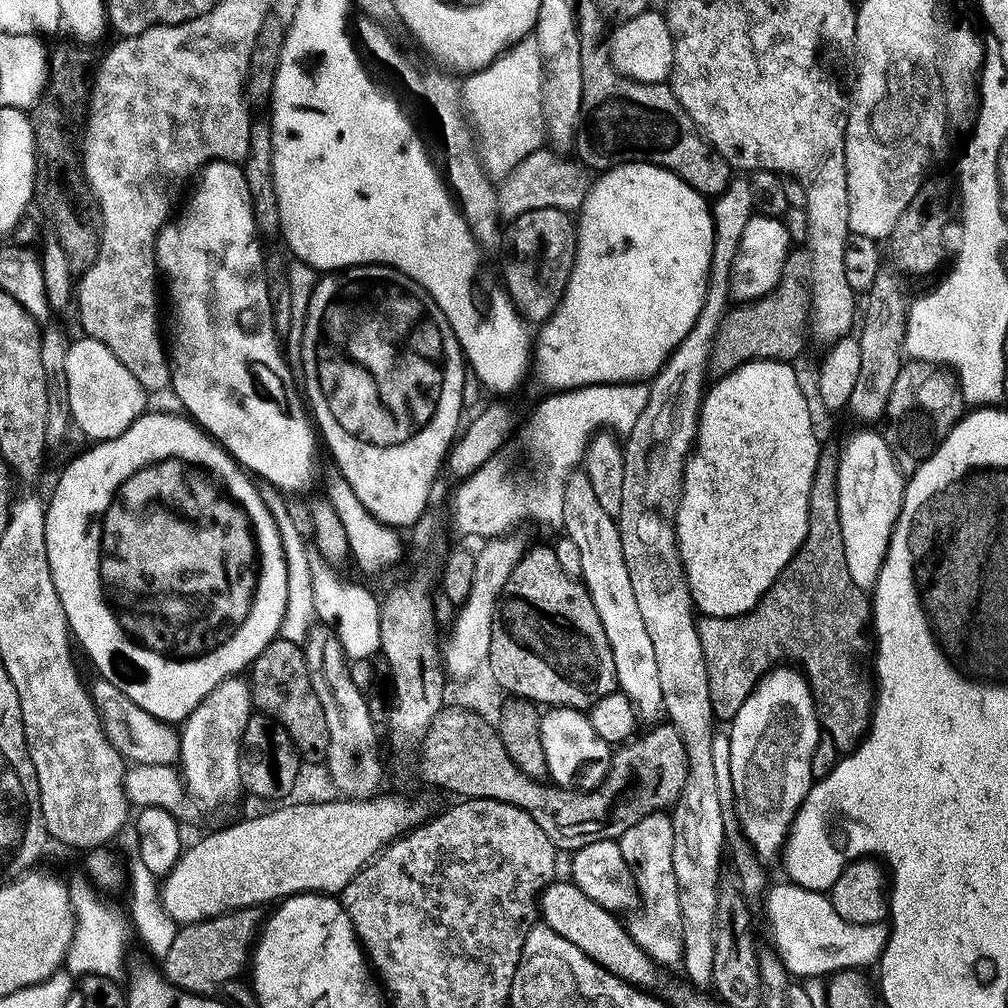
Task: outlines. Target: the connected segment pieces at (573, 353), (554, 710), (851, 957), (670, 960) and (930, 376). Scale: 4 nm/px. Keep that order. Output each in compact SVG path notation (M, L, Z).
M630 162L619 164L601 171L600 176L591 181L584 204L578 210L578 227L576 230L576 261L570 274L570 282L560 299L558 310L549 320L539 325L534 336L534 347L530 357L530 376L536 379L545 389L545 393L563 392L570 388L585 388L591 384L627 384L644 382L659 372L661 366L668 361L668 355L675 350L690 334L690 326L694 326L694 318L698 318L698 310L702 310L702 302L708 289L708 271L714 250L714 222L712 221L712 204L709 197L699 192L694 186L669 168L646 162Z
M549 707L540 717L540 734L548 776L557 788L593 792L607 781L613 749L596 735L591 719L581 709Z
M773 883L762 903L768 928L772 931L771 947L793 977L824 978L845 968L866 970L868 966L875 967L879 963L891 932L887 921L851 924L838 914L825 893L823 896L816 888L783 883Z
M651 812L642 822L626 830L618 841L622 858L632 871L644 916L630 924L634 942L663 967L679 967L683 961L684 939L678 906L678 882L674 878L674 826L671 815Z
M908 360L901 365L882 417L880 433L903 475L916 472L917 466L944 440L965 410L960 385L953 373L924 360Z

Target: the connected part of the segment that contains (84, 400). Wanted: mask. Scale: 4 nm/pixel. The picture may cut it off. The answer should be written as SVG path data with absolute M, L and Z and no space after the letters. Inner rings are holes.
M87 338L73 339L65 352L62 367L64 384L68 387L67 414L89 436L89 441L109 440L125 432L139 416L144 415L146 393L140 383L105 344Z

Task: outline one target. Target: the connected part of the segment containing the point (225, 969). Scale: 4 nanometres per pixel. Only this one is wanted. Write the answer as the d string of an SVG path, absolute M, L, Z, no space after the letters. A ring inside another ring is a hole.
M257 907L240 908L200 923L181 925L169 939L164 960L160 962L164 978L192 995L215 993L225 982L237 979L242 968L247 967L251 946L262 922L259 912Z

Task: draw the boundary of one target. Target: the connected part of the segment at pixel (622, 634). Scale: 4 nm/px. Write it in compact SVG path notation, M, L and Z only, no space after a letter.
M576 470L566 482L562 516L565 518L563 535L578 546L582 557L582 574L579 579L587 588L602 618L602 630L610 642L614 654L616 682L619 691L632 701L637 713L648 720L655 721L664 706L662 686L658 682L658 662L654 662L654 646L650 634L646 634L646 622L638 614L638 602L634 602L634 589L630 586L630 574L622 558L622 542L617 521L606 510L590 486L590 478L583 470Z

